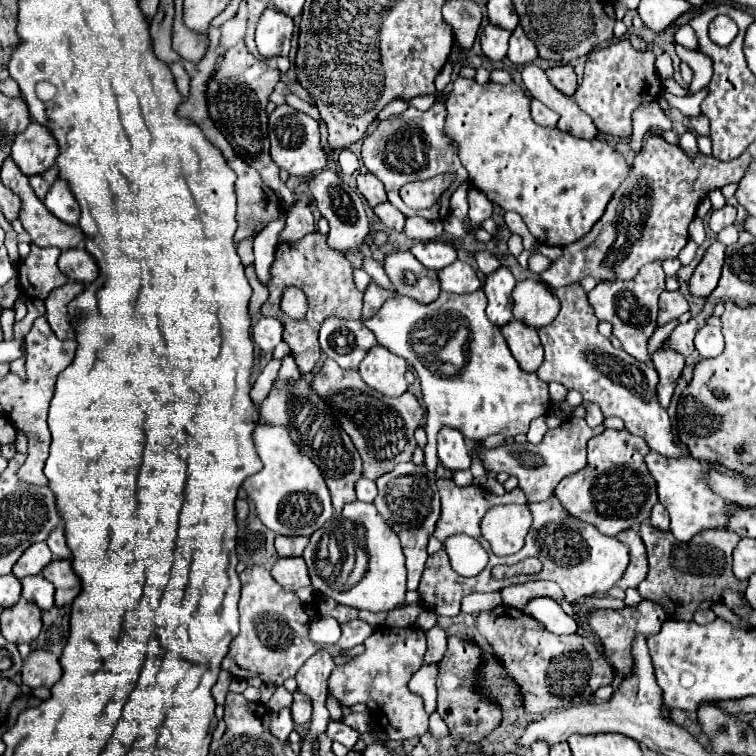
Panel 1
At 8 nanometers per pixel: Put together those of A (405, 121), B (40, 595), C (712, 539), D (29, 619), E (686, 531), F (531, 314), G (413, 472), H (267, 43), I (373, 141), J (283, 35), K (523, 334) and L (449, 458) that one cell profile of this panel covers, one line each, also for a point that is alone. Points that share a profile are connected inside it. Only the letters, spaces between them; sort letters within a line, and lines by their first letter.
A I
B
C
D
E
F
G
H J
K
L

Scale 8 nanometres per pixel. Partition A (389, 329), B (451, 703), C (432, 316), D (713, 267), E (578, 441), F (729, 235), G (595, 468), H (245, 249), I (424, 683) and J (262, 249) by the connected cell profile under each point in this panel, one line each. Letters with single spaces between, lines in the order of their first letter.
A C
B
D
E
F
G
H
I
J

